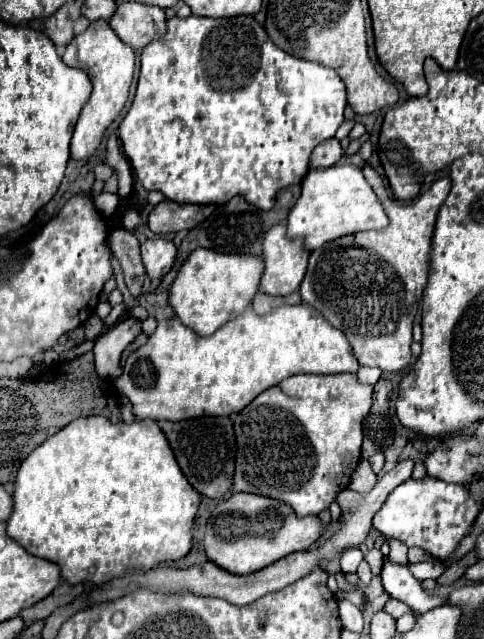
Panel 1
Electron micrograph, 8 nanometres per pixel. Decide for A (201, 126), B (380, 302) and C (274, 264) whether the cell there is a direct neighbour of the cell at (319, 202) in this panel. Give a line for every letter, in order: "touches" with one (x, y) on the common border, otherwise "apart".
A: touches (304, 176)
B: touches (355, 233)
C: touches (296, 238)

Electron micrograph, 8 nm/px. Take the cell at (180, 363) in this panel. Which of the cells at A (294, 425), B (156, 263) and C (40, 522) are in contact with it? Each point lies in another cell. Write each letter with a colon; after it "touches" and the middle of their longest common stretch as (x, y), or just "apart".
A: touches (288, 377)
B: apart
C: touches (147, 418)

